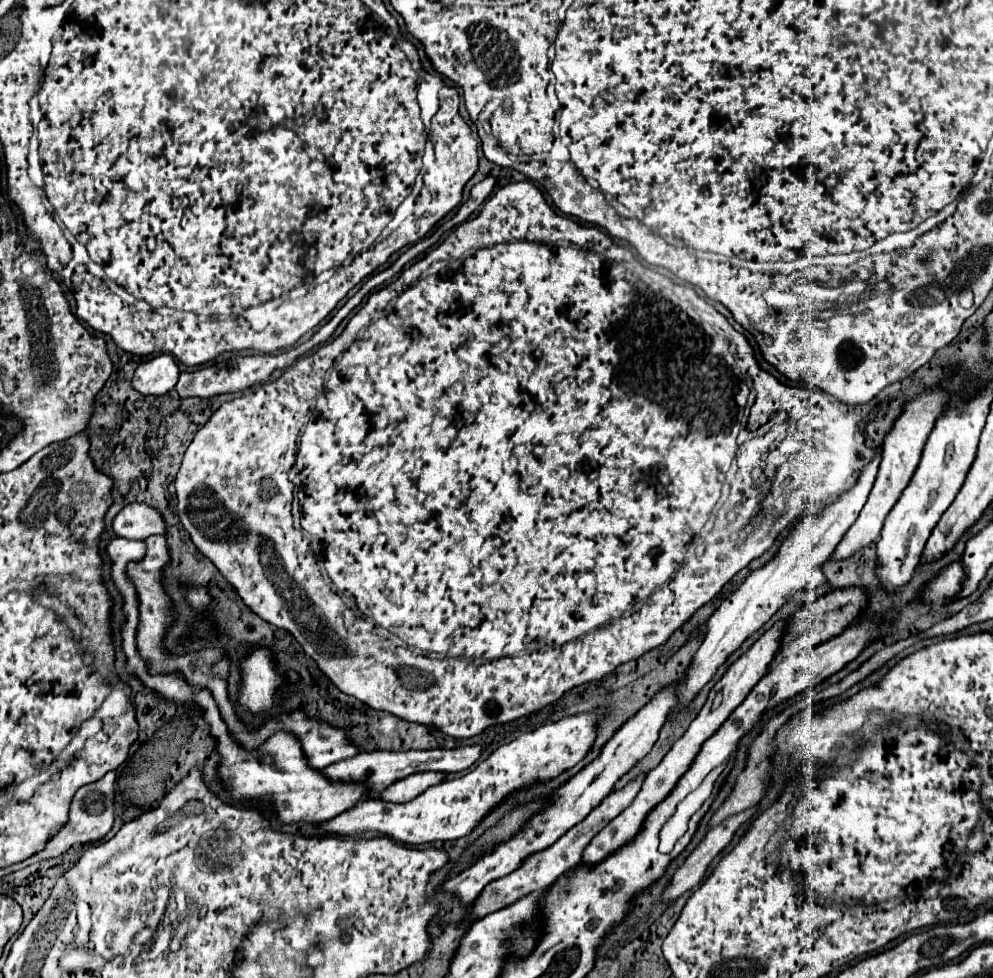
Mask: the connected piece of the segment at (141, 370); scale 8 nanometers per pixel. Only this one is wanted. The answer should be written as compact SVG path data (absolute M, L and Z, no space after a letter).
M157 355L137 367L133 387L143 395L163 395L175 387L179 373L179 365L171 355Z

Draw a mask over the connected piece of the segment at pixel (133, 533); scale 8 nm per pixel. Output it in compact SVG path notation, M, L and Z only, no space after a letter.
M131 503L113 521L113 529L125 539L147 539L151 535L165 535L163 515L145 503Z

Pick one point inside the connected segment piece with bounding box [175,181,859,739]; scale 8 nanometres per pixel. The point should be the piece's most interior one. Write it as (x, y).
(525, 481)

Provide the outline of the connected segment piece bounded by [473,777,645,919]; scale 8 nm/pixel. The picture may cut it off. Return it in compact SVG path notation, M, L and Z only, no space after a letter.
M637 777L637 779L631 781L627 787L623 787L623 789L619 789L619 791L613 791L611 795L607 795L599 807L595 807L581 823L577 823L573 829L569 829L555 845L551 845L551 847L545 849L545 851L539 851L539 853L531 855L531 857L529 857L517 871L513 871L511 875L501 877L501 879L489 883L489 885L481 891L481 895L475 899L473 919L481 919L483 915L489 915L489 913L493 913L493 911L499 911L499 909L515 903L517 899L521 899L521 897L537 891L537 889L549 887L551 883L555 883L555 879L557 879L559 875L563 875L565 871L569 871L571 867L575 867L575 863L581 861L581 853L583 853L583 849L587 847L587 843L589 843L611 819L615 819L627 805L631 805L631 801L635 799L635 795L637 795L639 789L641 789L643 779L645 779L645 777Z

